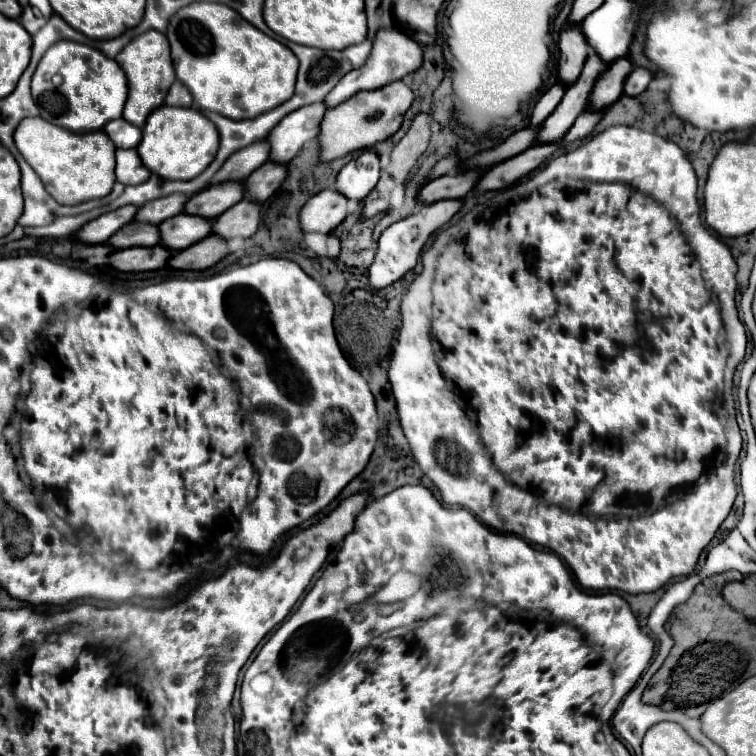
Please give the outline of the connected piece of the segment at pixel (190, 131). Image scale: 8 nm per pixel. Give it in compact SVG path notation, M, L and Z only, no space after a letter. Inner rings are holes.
M159 106L147 118L143 126L143 140L137 146L137 152L153 174L165 180L179 180L179 178L195 178L199 176L215 158L219 146L219 132L217 128L195 108L173 108L173 106Z

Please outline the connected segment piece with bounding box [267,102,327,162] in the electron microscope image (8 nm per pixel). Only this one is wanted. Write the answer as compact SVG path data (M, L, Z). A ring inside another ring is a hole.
M315 102L311 106L303 106L289 116L285 116L267 136L271 142L273 162L291 162L291 158L301 150L301 146L319 134L319 124L327 112L325 102Z

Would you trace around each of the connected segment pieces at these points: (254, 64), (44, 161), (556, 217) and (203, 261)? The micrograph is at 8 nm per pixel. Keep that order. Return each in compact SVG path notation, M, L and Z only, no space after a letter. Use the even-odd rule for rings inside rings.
M191 2L171 16L167 32L175 74L193 96L193 106L231 120L255 118L293 96L297 56L281 42L247 24L233 8L217 2Z
M27 118L15 128L15 146L27 160L27 164L37 172L47 192L67 206L103 198L113 190L115 184L115 144L111 138L99 132L75 134L63 130L43 118Z
M613 126L613 128L609 128L609 130L605 130L605 132L597 134L597 136L593 136L591 140L587 140L585 144L581 144L577 150L567 152L567 154L563 154L563 156L557 156L557 158L549 160L549 162L547 162L547 168L541 168L533 178L529 178L527 182L517 184L513 190L515 190L517 194L521 194L521 196L529 196L533 190L537 190L537 192L533 192L529 198L525 198L525 200L521 200L521 202L515 202L512 195L504 191L501 192L494 201L494 207L496 208L493 208L493 202L491 202L491 204L475 205L475 208L465 214L459 222L440 230L436 234L432 245L421 254L423 274L413 280L413 284L409 286L409 290L407 290L403 302L401 302L403 324L401 324L401 328L399 328L397 344L395 344L395 348L393 348L391 366L389 366L389 382L391 382L391 388L393 388L395 400L397 400L397 410L399 410L399 420L401 420L403 432L405 432L409 444L411 444L411 454L413 454L413 458L417 460L417 464L421 466L421 470L433 480L433 484L439 488L445 506L461 506L461 508L467 508L473 516L477 516L485 526L489 526L489 528L493 528L493 530L507 532L507 534L515 534L515 536L521 536L521 538L525 538L525 540L529 540L529 542L533 542L533 544L539 544L539 546L543 546L543 548L553 550L558 557L569 564L569 568L573 570L578 584L581 584L583 588L589 588L589 590L605 590L605 588L607 588L607 590L621 590L621 592L629 592L629 594L655 592L655 590L659 590L663 584L667 584L671 578L687 576L687 574L693 572L693 568L695 568L695 564L697 564L697 560L699 560L699 554L701 554L703 548L713 540L713 536L715 536L715 532L719 530L721 522L723 522L723 520L727 518L727 514L731 512L731 506L733 506L735 496L737 496L735 482L731 484L731 474L733 474L733 464L737 462L739 452L741 452L741 434L739 434L739 426L737 426L737 420L735 420L731 380L733 380L733 372L735 372L737 364L743 360L745 348L747 348L745 328L743 328L743 324L739 322L737 306L735 306L735 292L737 292L735 274L737 274L737 264L735 264L735 260L733 260L733 254L731 254L729 246L723 244L715 234L711 234L711 232L703 226L703 222L701 222L701 214L699 214L701 210L699 210L697 196L695 196L695 194L697 194L697 176L695 176L695 170L693 170L691 162L687 160L687 156L683 154L683 150L681 150L675 142L665 140L665 138L661 138L661 136L657 136L657 134L651 134L651 132L643 132L643 130L629 128L629 126ZM641 192L647 192L653 200L659 200L663 206L657 204L657 202L653 202L649 196L645 196L645 194L641 194ZM669 212L671 212L671 216L675 216L675 220L679 220L679 228L681 228L681 232L683 232L683 236L685 236L687 242L683 240L683 236L681 236L681 232L679 232L679 228L677 228L677 222L671 220ZM703 278L705 278L705 284L711 286L711 292L713 292L713 294L717 296L717 300L719 300L719 308L721 308L723 322L721 322L721 316L719 316L719 308L717 308L715 296L705 288ZM435 354L439 354L439 358L441 358L441 368L443 368L443 372L441 372L441 368L439 368L439 362L435 360ZM725 362L727 362L727 370L725 370L725 410L729 412L729 418L727 418L727 424L725 424L725 428L723 428L723 424L719 422L719 418L717 418L717 414L715 414L715 402L719 400L719 396L721 396L721 392L723 392L723 368L725 368ZM445 380L447 380L453 388L459 386L459 388L463 388L463 390L467 390L467 392L471 394L471 404L477 408L479 430L475 428L475 424L471 422L471 418L465 414L465 410L455 402L455 394L453 394L449 388L445 388L445 386L447 386ZM725 444L727 444L727 460L725 460L725 466L719 466L719 468L715 470L715 474L709 476L711 468L715 466L715 460L713 460L713 458L715 458L715 454L719 454L719 452L725 450ZM493 462L497 464L497 468L499 468L501 472L495 468ZM523 488L539 488L541 494L543 494L543 500L549 502L549 504L545 504L537 494L533 494L533 492L529 492L529 490L523 490ZM625 496L631 498L629 508L623 508L623 504L621 504Z
M211 234L205 240L193 244L191 248L185 248L173 254L169 260L169 266L181 268L181 270L205 270L215 266L227 254L229 254L227 240L221 238L219 234Z

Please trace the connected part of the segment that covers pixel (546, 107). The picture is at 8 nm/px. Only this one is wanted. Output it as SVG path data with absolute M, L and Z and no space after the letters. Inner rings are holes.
M557 82L553 88L549 88L543 96L541 96L541 100L537 102L537 106L535 106L535 110L533 110L533 118L531 118L531 124L533 126L537 126L539 122L543 122L553 110L555 110L555 106L559 104L559 100L563 98L563 92L565 92L567 88L561 84L561 82Z

